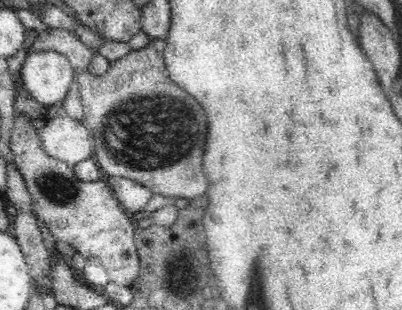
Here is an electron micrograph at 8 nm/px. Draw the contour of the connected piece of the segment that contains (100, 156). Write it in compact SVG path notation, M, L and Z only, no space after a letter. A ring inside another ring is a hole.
M64 30L42 32L40 40L34 42L26 54L48 50L64 54L78 70L80 98L84 106L82 124L94 134L96 166L106 180L132 180L146 186L154 196L168 200L180 198L194 202L208 192L202 164L206 116L198 102L172 82L164 62L166 40L152 40L142 50L132 50L126 58L110 64L102 76L90 74L90 60L94 54ZM156 126L162 126L162 132L158 132ZM144 134L154 134L156 138L140 138Z

